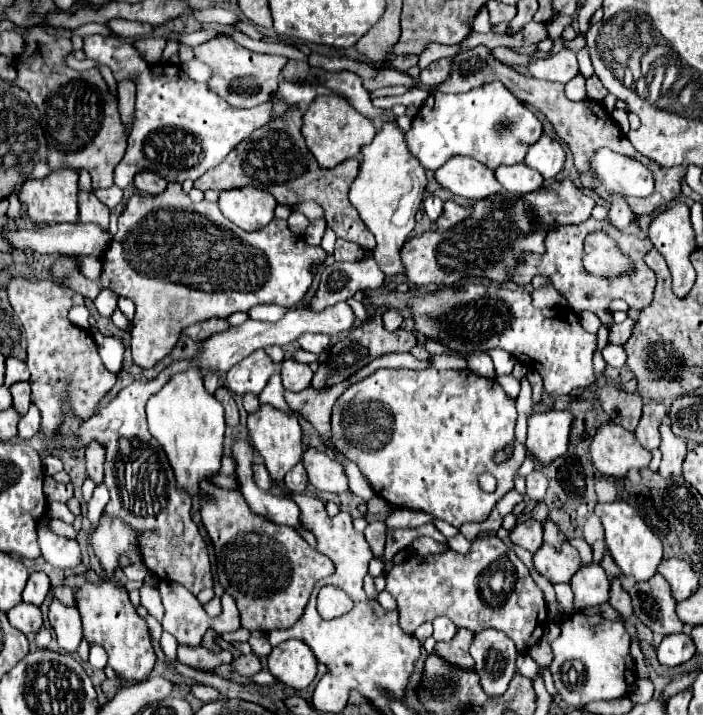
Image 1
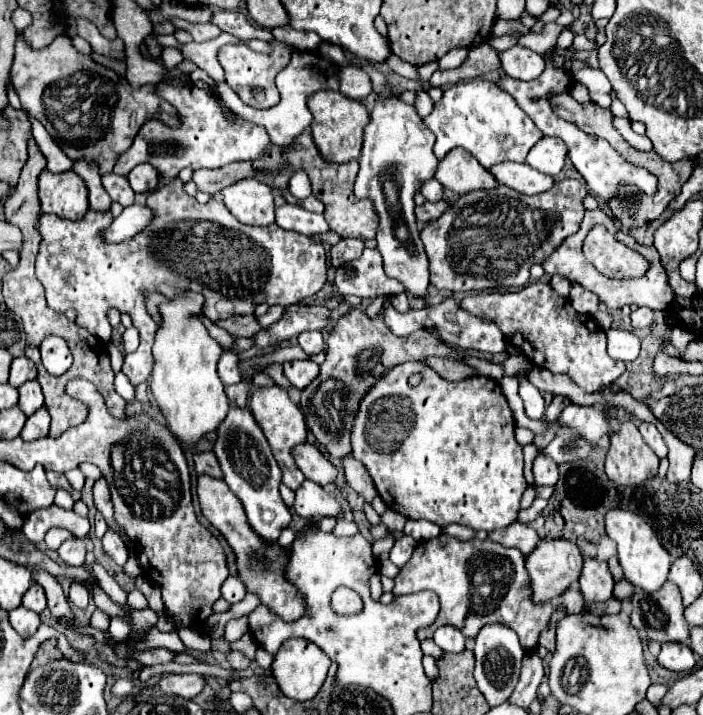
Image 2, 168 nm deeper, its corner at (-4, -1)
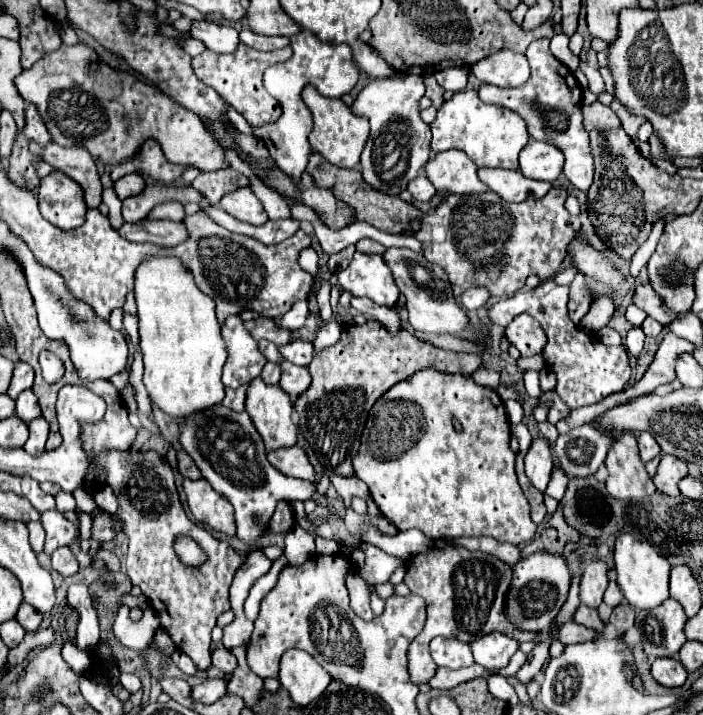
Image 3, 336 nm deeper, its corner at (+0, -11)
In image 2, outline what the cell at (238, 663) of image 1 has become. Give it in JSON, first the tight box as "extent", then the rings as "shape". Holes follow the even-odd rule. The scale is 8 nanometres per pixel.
{"extent":[227,651,251,671],"shape":[[[231,651],[231,653],[227,655],[227,661],[229,661],[229,665],[231,665],[233,669],[237,669],[237,671],[249,669],[249,665],[251,665],[251,659],[245,657],[245,655],[239,653],[239,651]]]}

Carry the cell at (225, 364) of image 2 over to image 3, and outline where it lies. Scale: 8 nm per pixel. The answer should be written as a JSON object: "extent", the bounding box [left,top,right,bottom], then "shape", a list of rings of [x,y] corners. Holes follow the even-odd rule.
{"extent":[223,315,267,389],"shape":[[[231,315],[223,323],[223,339],[227,343],[227,363],[223,367],[223,385],[237,389],[257,375],[261,375],[263,365],[267,359],[257,347],[257,341],[249,335],[249,331],[243,327],[243,321],[237,315]]]}

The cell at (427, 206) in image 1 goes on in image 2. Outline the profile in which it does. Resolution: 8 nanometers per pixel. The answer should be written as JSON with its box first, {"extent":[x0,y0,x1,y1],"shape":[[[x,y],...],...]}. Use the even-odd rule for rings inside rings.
{"extent":[421,179,443,203],"shape":[[[437,179],[427,181],[427,183],[423,185],[423,189],[421,189],[421,195],[423,195],[427,201],[437,203],[437,201],[441,201],[441,197],[443,197],[443,187],[441,187],[441,183],[439,183]]]}

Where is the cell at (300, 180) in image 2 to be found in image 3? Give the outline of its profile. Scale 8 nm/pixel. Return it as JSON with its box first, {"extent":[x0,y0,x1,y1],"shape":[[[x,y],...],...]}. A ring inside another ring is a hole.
{"extent":[253,31,359,179],"shape":[[[301,31],[299,35],[293,35],[291,49],[293,49],[293,57],[289,61],[271,65],[265,71],[265,89],[269,91],[269,95],[273,95],[279,101],[283,115],[271,125],[253,129],[253,133],[257,139],[265,141],[275,165],[281,167],[281,171],[285,171],[291,179],[301,179],[301,173],[305,171],[307,161],[313,153],[311,145],[307,141],[307,137],[313,129],[313,119],[311,119],[311,111],[305,107],[305,103],[301,99],[303,87],[307,83],[311,83],[327,97],[341,97],[343,93],[349,93],[355,87],[355,83],[359,79],[359,69],[353,61],[353,53],[351,53],[349,45],[323,43],[311,31]]]}

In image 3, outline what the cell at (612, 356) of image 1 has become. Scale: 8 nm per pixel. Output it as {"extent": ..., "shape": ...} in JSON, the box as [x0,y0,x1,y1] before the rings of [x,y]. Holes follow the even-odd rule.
{"extent":[625,327,645,355],"shape":[[[633,327],[629,333],[627,333],[627,339],[625,339],[625,345],[627,345],[627,353],[629,355],[639,355],[641,349],[643,349],[643,341],[645,341],[645,333],[641,327]]]}

